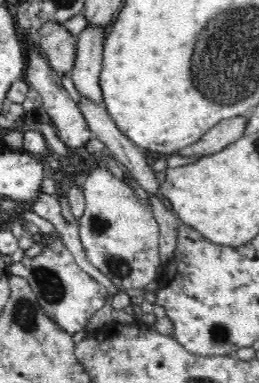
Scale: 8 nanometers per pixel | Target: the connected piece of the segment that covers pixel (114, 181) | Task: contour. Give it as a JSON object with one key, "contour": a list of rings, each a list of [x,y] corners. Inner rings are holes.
{"contour":[[[98,167],[85,178],[82,191],[86,208],[78,220],[78,228],[83,250],[90,264],[100,270],[106,278],[110,278],[121,290],[144,288],[146,284],[158,278],[158,270],[163,265],[158,251],[160,250],[159,224],[152,209],[142,203],[127,180],[118,178],[106,168]]]}

